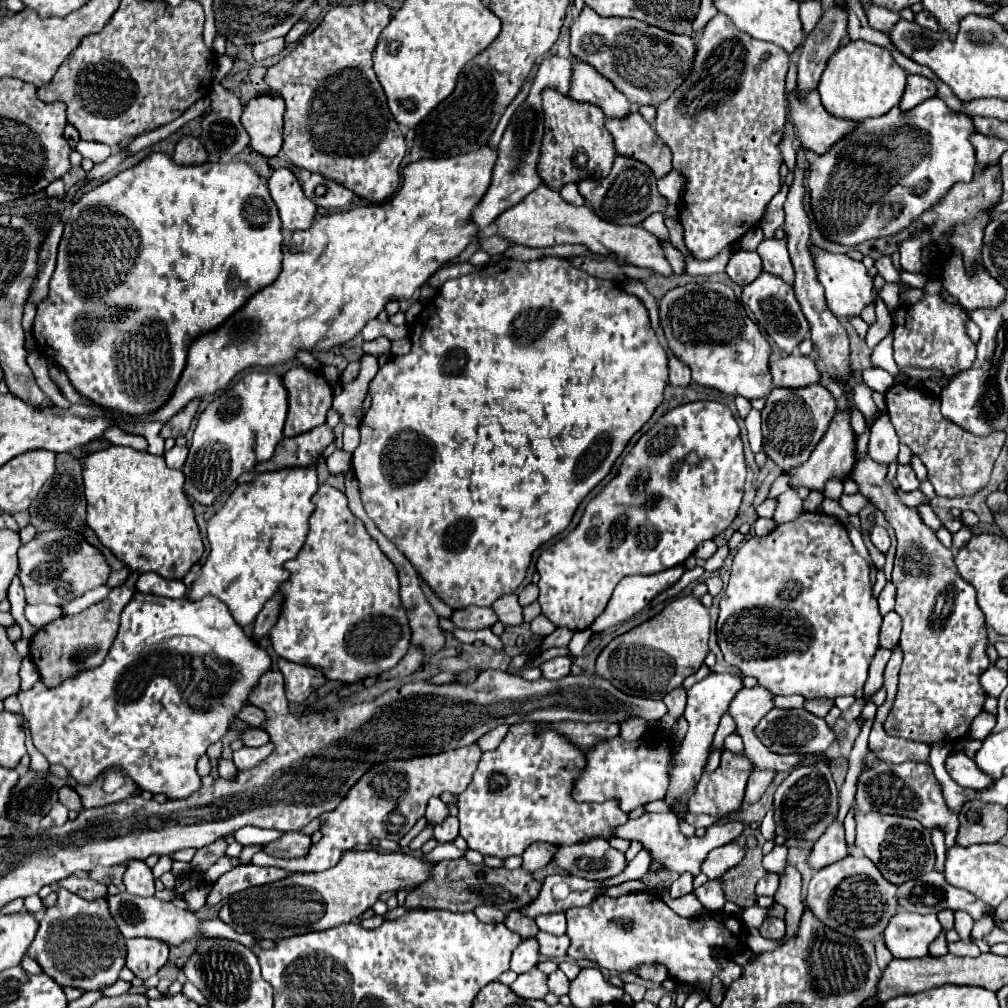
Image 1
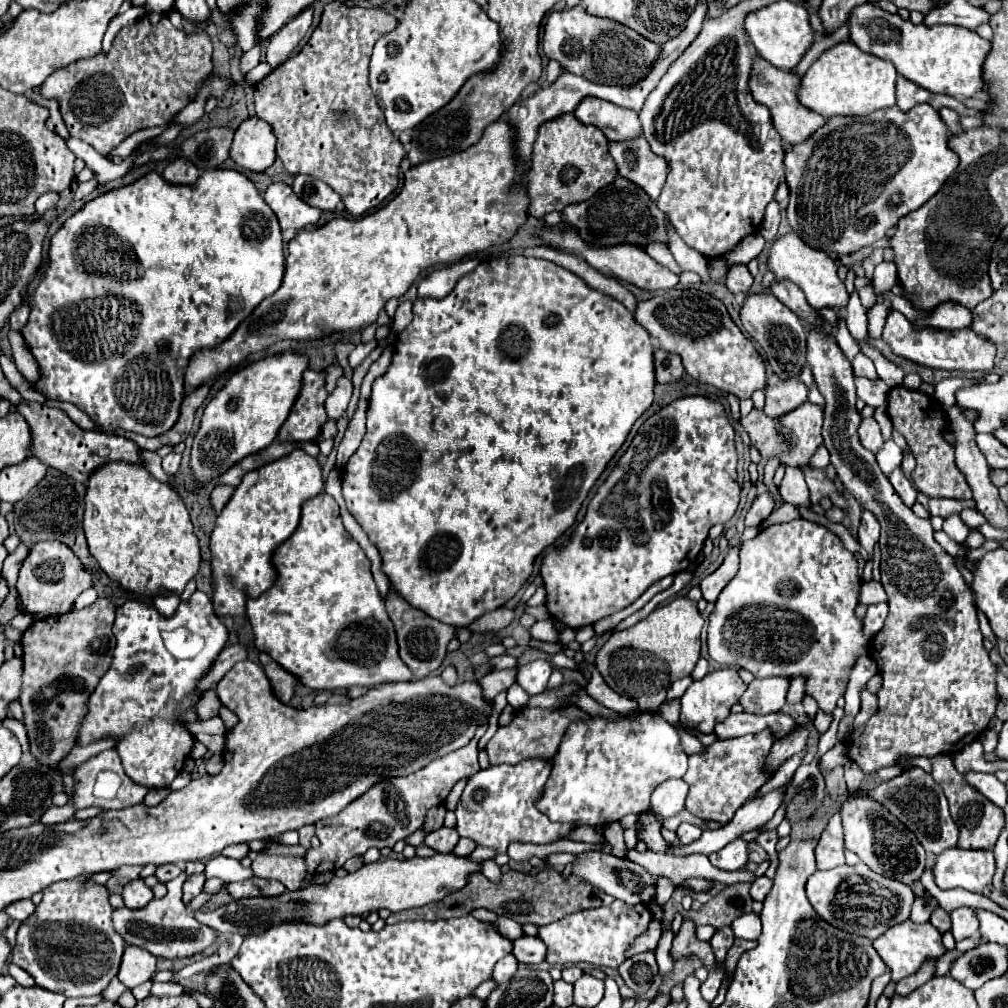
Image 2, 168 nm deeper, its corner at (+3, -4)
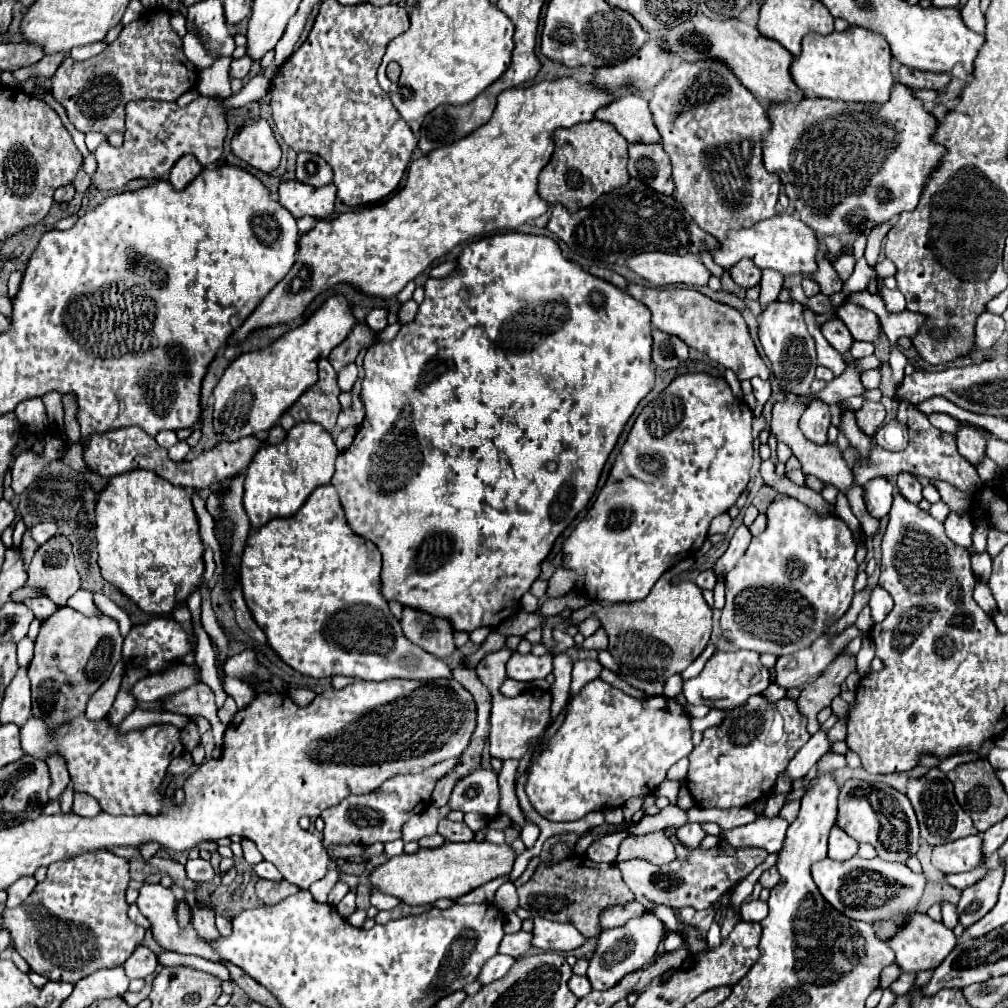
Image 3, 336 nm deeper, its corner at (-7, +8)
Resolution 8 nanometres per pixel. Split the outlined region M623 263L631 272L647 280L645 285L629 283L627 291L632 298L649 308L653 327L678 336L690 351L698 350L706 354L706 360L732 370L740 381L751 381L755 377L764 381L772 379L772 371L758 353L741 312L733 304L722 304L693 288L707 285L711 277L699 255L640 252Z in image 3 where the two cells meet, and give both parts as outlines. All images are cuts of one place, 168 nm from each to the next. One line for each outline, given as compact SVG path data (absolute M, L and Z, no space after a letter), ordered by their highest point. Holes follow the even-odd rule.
M640 252L623 263L653 287L705 286L711 277L699 255L694 254Z
M629 283L627 291L632 298L649 308L653 327L678 336L690 351L698 350L706 354L706 360L732 370L740 381L751 381L755 377L764 381L772 379L772 371L758 353L746 320L733 304L722 304L687 286L653 287Z

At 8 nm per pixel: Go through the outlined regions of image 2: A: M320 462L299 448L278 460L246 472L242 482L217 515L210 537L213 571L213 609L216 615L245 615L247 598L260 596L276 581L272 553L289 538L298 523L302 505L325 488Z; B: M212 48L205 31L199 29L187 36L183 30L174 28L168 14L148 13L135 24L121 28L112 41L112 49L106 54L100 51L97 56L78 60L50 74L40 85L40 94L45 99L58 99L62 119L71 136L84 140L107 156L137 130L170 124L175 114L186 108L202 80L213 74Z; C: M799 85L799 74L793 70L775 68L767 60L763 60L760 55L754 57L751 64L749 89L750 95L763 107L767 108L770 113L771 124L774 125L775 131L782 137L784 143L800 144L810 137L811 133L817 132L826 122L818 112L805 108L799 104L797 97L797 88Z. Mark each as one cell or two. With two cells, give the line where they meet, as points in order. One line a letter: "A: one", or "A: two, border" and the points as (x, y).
A: one
B: one
C: one

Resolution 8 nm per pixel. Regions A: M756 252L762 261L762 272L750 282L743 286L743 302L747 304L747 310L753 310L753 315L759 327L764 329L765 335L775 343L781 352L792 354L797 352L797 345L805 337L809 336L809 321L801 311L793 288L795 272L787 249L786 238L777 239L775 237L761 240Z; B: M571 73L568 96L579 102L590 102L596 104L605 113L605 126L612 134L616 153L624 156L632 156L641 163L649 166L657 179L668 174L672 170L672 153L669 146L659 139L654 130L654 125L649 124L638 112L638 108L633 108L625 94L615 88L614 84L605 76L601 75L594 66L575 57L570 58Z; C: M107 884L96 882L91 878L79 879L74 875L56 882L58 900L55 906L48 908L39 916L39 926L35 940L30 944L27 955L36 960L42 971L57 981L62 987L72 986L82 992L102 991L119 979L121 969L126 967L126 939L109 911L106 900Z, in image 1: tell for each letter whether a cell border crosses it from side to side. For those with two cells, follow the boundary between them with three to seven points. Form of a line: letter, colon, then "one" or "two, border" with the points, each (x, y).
A: two, border (762, 270), (780, 275), (792, 285)
B: two, border (633, 108), (621, 117), (606, 117)
C: two, border (56, 888), (58, 886), (64, 887), (85, 899), (105, 898)

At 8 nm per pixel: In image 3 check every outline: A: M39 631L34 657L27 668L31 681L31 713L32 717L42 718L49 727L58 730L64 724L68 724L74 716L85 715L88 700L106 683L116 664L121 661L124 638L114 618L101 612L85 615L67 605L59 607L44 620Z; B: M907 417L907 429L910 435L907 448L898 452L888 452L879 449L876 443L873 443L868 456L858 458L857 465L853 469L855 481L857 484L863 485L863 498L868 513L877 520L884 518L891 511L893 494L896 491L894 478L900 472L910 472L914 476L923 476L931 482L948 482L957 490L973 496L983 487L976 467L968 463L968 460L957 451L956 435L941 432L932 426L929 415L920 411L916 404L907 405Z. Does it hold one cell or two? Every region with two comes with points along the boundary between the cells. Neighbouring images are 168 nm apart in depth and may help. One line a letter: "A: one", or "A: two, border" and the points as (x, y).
A: one
B: two, border (893, 480), (887, 476), (877, 476), (871, 477), (863, 485)

